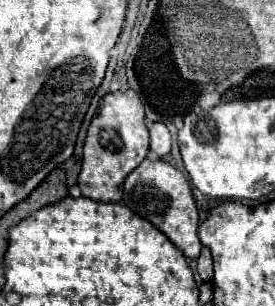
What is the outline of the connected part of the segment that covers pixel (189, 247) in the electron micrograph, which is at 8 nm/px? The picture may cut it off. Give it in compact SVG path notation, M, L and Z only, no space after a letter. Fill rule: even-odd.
M144 159L124 181L124 205L136 211L140 217L156 225L178 249L190 259L198 259L202 243L198 239L198 209L186 177L170 163L156 159Z

